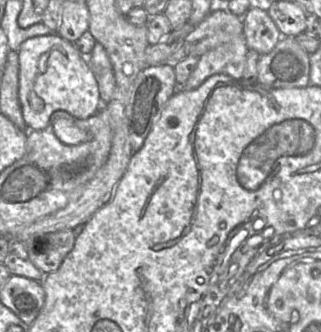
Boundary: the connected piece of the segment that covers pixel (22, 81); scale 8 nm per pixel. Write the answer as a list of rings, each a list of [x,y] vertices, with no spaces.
[[[52,33],[27,39],[20,45],[17,53],[19,61],[18,98],[28,130],[44,130],[49,125],[52,114],[59,110],[78,119],[87,119],[100,111],[103,103],[100,99],[95,74],[87,56],[81,55],[73,43],[64,40],[56,33]]]

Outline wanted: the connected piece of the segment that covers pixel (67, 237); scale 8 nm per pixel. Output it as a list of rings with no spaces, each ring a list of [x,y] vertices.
[[[81,227],[32,236],[25,242],[30,261],[44,275],[55,272],[73,249]]]

